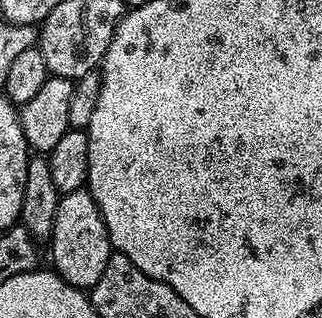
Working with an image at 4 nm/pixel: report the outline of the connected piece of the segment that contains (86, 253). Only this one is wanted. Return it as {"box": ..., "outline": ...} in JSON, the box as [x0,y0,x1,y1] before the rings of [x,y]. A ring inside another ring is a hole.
{"box":[51,188,111,292],"outline":[[[82,188],[58,197],[51,245],[53,245],[51,266],[55,273],[63,280],[67,280],[67,284],[78,286],[86,292],[92,290],[95,280],[103,276],[103,268],[107,268],[111,247],[107,228],[103,224],[103,216],[95,200],[89,195],[88,189]]]}

